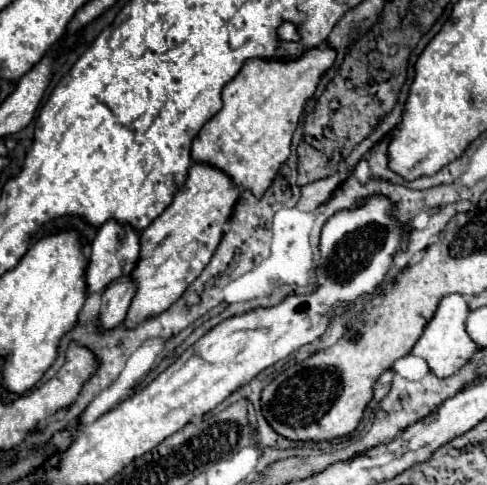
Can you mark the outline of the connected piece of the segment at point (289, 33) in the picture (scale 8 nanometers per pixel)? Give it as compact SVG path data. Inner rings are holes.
M284 22L284 24L278 28L278 38L284 40L284 42L298 42L298 38L300 38L298 26L294 26L292 22Z

